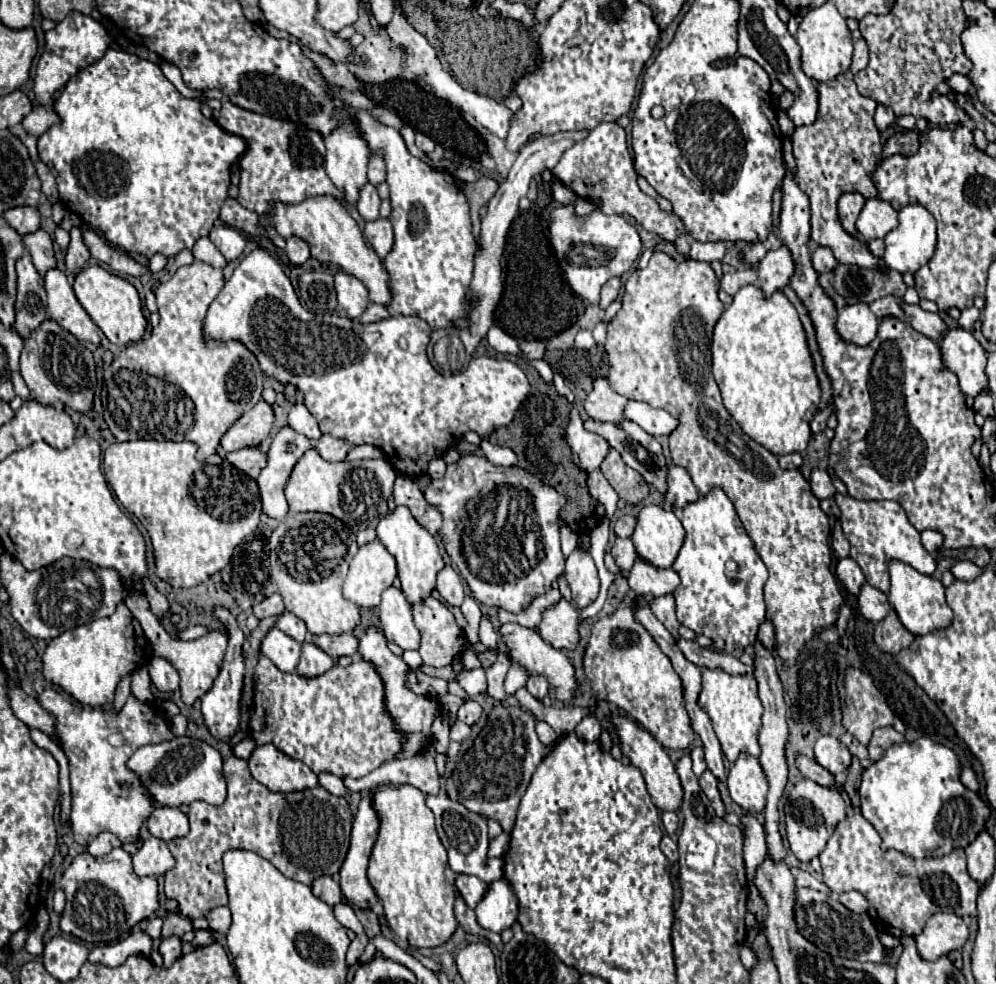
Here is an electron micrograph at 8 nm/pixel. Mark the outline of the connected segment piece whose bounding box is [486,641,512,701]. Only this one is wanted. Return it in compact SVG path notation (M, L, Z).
M498 641L496 643L496 653L498 653L498 659L492 667L486 669L486 679L488 679L488 695L502 701L506 699L506 693L504 693L504 677L512 665L512 657L510 657L510 647L504 643L504 641Z

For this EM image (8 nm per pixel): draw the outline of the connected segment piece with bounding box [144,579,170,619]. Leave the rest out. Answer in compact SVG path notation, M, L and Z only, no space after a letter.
M144 579L144 587L146 587L146 597L148 597L148 603L150 603L150 609L152 613L158 617L158 619L164 619L170 611L170 605L168 605L168 599L156 591L156 587Z

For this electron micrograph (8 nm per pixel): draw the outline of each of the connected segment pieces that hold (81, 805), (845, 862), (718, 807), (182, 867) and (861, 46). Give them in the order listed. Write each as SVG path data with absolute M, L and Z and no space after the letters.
M54 687L44 689L38 695L38 703L56 717L60 747L70 761L70 821L76 843L88 845L102 831L114 833L122 843L136 843L142 823L154 811L154 799L142 779L126 767L126 761L140 747L164 743L176 737L164 713L152 703L138 701L134 695L128 697L126 705L118 713L88 709L64 697Z
M852 809L844 821L838 823L832 839L828 841L826 849L820 853L822 875L824 883L834 893L844 891L860 891L870 903L870 917L878 931L890 933L898 939L910 937L922 931L924 923L934 913L954 913L958 917L974 917L976 915L976 897L978 897L978 883L970 879L966 871L966 855L964 851L952 851L944 859L908 859L898 851L882 851L880 849L880 835L878 831L860 815L858 809Z
M706 769L702 775L700 775L700 787L702 791L706 793L706 797L712 801L712 807L716 811L718 817L724 817L726 815L726 809L724 809L724 803L720 799L720 791L718 791L718 779L712 775L710 769Z
M234 755L224 761L224 777L228 783L226 801L218 807L194 801L188 811L190 833L168 843L176 867L164 875L164 893L178 901L178 911L184 917L206 917L214 907L228 903L224 871L220 869L220 857L228 849L250 849L276 865L286 877L304 885L322 875L338 873L352 829L352 813L344 797L334 797L322 787L296 793L268 791L252 779L248 763Z
M858 39L854 43L854 55L852 55L852 65L850 65L850 73L856 75L858 71L862 71L868 65L868 47L864 39Z

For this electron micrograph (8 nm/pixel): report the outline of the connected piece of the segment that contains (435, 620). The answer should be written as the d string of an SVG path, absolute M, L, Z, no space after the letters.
M430 595L412 605L412 615L422 635L418 651L426 665L446 667L466 649L464 631L442 601Z

